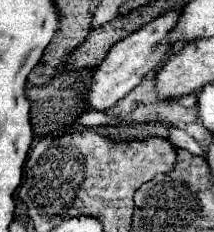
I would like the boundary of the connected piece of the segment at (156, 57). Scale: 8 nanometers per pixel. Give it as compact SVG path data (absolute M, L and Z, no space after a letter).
M156 19L152 23L148 23L146 27L134 31L132 35L124 37L120 43L116 43L108 51L106 59L96 67L96 71L92 75L92 81L90 81L90 87L88 87L88 93L86 93L86 103L96 111L106 111L118 99L128 95L150 71L154 71L158 67L160 59L168 51L170 51L170 45L164 41Z

